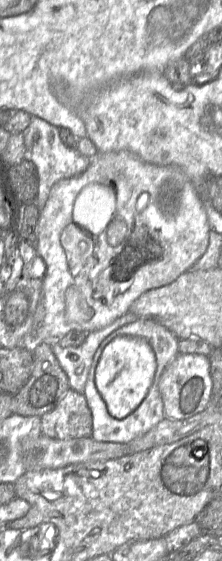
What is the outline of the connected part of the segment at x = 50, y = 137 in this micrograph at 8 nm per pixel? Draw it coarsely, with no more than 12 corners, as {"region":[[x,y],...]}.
{"region":[[36,116],[26,149],[38,172],[35,205],[42,211],[52,186],[83,173],[91,158],[64,145],[59,128]]}

